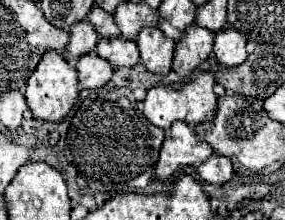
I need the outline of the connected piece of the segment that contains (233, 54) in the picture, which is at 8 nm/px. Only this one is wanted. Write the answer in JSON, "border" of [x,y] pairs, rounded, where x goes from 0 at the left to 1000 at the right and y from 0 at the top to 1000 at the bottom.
{"border":[[[789,114],[775,141],[761,141],[761,168],[754,168],[754,205],[747,205],[754,268],[782,305],[832,305],[867,268],[860,205],[867,205],[860,159]]]}

